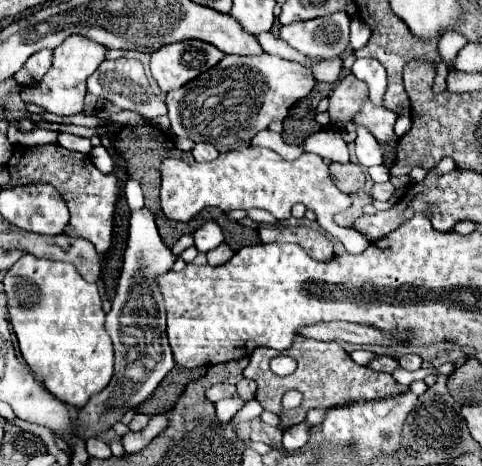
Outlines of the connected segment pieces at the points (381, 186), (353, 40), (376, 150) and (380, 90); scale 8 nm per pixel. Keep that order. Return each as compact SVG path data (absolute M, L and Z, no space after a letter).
M374 183L372 191L370 191L370 197L374 201L386 201L392 193L394 193L394 187L386 187L386 183Z
M354 17L352 29L350 29L350 45L354 49L360 49L368 43L368 37L370 37L370 29L364 25L364 21L360 17Z
M358 127L358 137L356 137L356 157L358 157L360 165L364 165L364 167L382 165L382 161L384 161L380 143L378 143L364 127Z
M356 59L356 63L352 65L352 73L366 81L368 89L370 89L370 99L374 99L376 105L382 105L382 97L386 91L386 71L384 67L374 61L374 59Z

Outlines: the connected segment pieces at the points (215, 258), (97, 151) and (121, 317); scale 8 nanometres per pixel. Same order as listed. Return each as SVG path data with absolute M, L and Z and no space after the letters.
M220 243L216 249L208 251L206 257L208 257L208 265L224 265L226 261L230 261L234 255L234 251L226 245L226 243Z
M102 145L93 147L90 154L90 160L102 173L112 173L112 159L110 153Z
M144 207L140 211L134 211L130 217L130 235L128 235L128 247L124 251L124 267L122 267L122 275L118 279L118 287L116 287L116 295L112 299L112 309L106 315L106 331L114 343L114 377L108 383L108 387L104 387L100 393L92 395L90 401L80 409L80 427L86 427L86 433L100 433L112 427L112 423L120 421L120 417L128 411L134 409L136 405L140 405L142 401L146 401L152 391L158 387L158 383L166 377L166 373L174 367L174 357L168 345L168 337L166 337L166 311L164 311L164 303L162 303L162 293L158 289L156 277L170 271L174 265L176 257L174 253L162 243L156 223L154 223L154 215Z

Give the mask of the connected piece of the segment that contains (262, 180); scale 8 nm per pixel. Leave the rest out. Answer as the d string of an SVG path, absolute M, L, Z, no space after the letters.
M238 147L238 149L230 149L226 153L220 153L218 159L210 161L210 163L184 163L182 159L164 159L160 163L160 173L162 173L162 189L160 189L160 203L162 203L162 211L166 213L166 217L174 219L174 221L190 221L198 211L202 211L204 207L218 207L224 213L234 211L234 209L266 209L270 211L276 219L288 219L290 217L290 209L294 203L304 203L308 209L312 209L318 217L318 225L328 231L330 235L334 235L336 239L340 239L346 247L348 253L362 253L369 245L362 233L354 231L354 229L339 227L334 223L334 213L344 211L352 205L352 197L342 193L334 181L330 179L328 173L328 165L312 153L302 153L298 159L294 161L286 161L282 159L278 153L274 153L272 149L264 149L264 147Z

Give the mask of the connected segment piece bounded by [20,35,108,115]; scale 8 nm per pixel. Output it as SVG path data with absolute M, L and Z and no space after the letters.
M66 37L56 49L54 49L54 63L52 69L46 73L46 77L32 85L26 87L20 97L24 103L34 103L44 107L48 113L54 115L73 115L82 113L84 109L84 95L86 95L86 79L96 71L96 67L104 61L106 57L106 47L88 39L88 37Z

